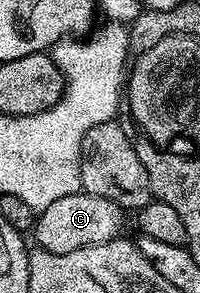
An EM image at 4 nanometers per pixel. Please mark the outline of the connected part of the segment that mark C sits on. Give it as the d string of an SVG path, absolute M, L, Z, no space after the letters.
M85 191L65 194L65 198L57 198L50 206L45 206L36 215L33 237L40 249L53 254L69 254L72 250L81 250L85 246L97 246L116 239L123 228L124 209L109 198L101 198L97 194Z

